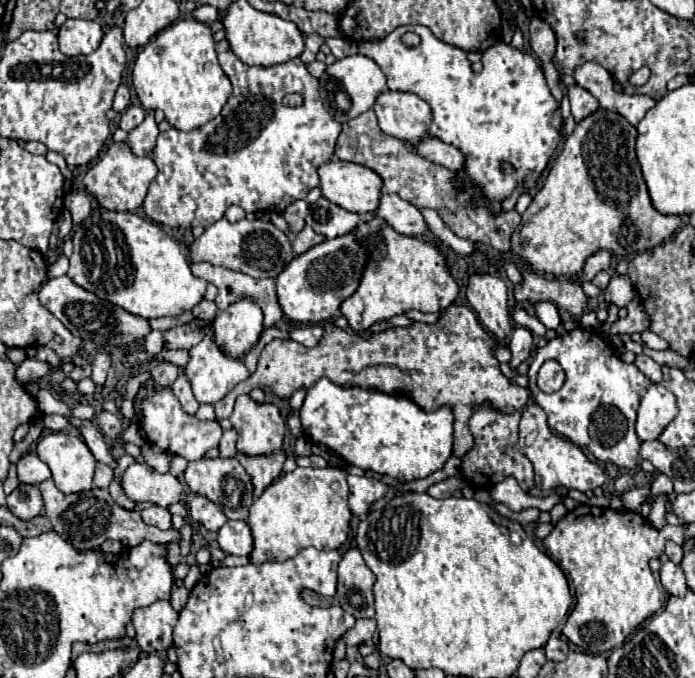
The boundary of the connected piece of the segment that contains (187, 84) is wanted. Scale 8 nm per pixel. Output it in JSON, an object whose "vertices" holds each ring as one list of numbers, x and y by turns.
{"vertices":[[182,19,150,39,132,71,132,85,144,109,160,109,166,121,180,131,192,131,214,119,226,105,232,85,216,59,216,43,210,27,196,19]]}

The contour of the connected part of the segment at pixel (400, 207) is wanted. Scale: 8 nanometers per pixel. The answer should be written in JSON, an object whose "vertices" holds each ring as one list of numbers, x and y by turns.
{"vertices":[[382,195,374,215,388,221,402,235,424,235,428,231,420,209,398,195]]}

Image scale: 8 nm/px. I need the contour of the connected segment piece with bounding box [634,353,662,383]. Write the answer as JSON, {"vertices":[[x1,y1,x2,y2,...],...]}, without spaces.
{"vertices":[[640,353,636,355,636,361,634,365,652,381,652,383,660,383,662,381,662,371,660,371,660,365,656,361,652,361,648,355]]}

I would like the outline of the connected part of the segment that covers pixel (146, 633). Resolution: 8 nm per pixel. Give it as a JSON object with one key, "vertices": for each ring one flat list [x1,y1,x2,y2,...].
{"vertices":[[156,601,144,609,136,609,132,625,136,629,136,641,144,653,164,653,172,645,172,629,178,621,178,613,170,601]]}

